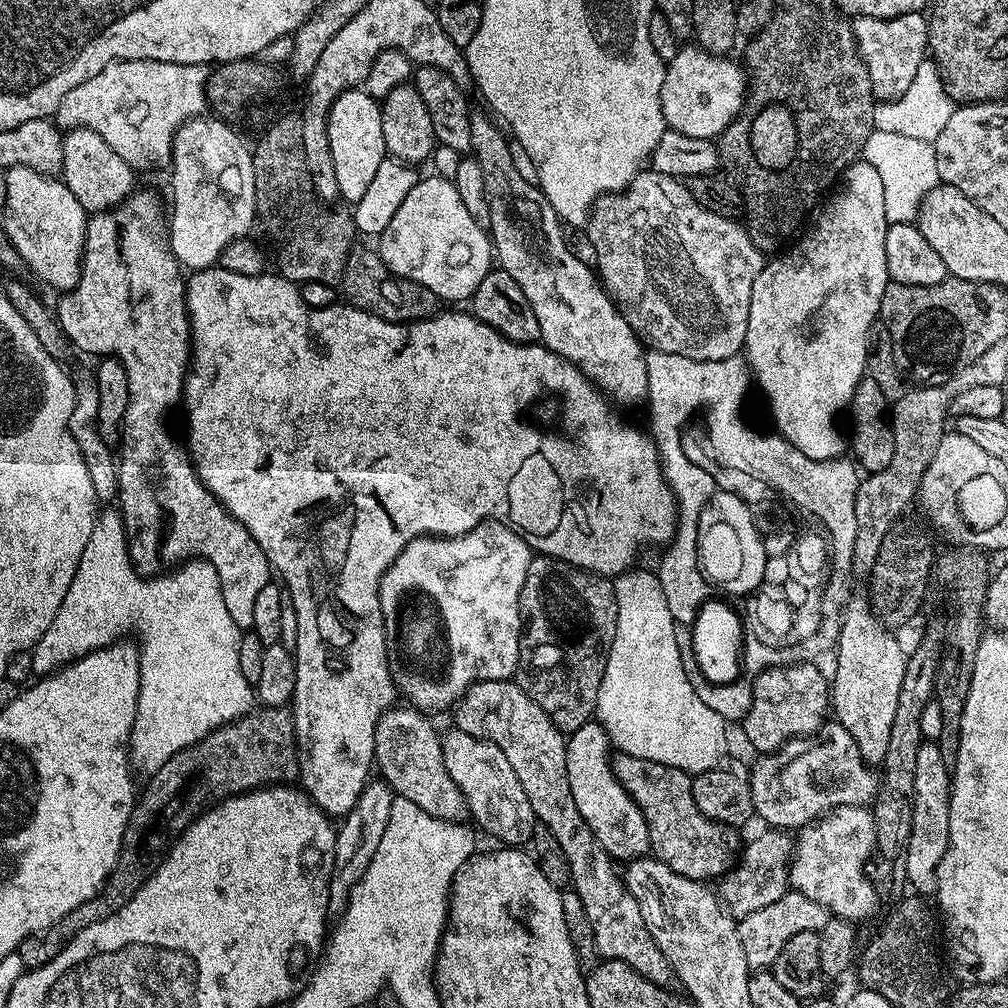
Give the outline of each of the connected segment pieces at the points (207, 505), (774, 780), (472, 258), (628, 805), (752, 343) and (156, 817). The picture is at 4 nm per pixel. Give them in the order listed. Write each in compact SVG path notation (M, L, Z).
M133 191L131 196L115 208L110 208L106 212L93 212L88 218L88 229L84 239L84 264L80 268L80 277L74 287L63 293L59 297L60 301L54 304L56 320L60 324L60 329L67 336L69 345L80 352L87 348L93 348L100 358L115 358L121 360L126 366L126 378L130 378L130 402L126 406L124 415L124 426L122 429L122 447L118 452L118 471L120 473L120 490L118 493L118 511L124 517L124 533L128 539L128 553L132 559L132 565L142 576L158 576L175 569L177 566L193 559L203 558L218 570L218 582L222 586L222 598L226 598L226 610L230 610L230 618L241 630L248 630L252 627L254 618L254 602L258 599L258 594L262 586L266 586L274 576L274 569L269 564L266 554L262 554L262 546L254 542L254 538L242 526L242 522L235 520L230 513L210 494L210 490L196 476L196 469L192 467L192 457L189 456L187 447L180 444L172 437L172 432L168 429L168 411L172 407L179 405L182 400L184 390L184 378L186 369L189 367L192 358L192 328L188 324L188 307L184 301L184 290L186 287L186 276L182 271L182 265L176 261L176 255L170 247L169 237L166 235L166 208L160 205L160 200L152 192Z
M835 722L825 723L819 732L807 738L787 740L777 752L761 755L759 759L756 765L751 765L748 778L752 791L752 806L755 815L761 816L768 823L765 825L776 830L799 830L834 808L863 808L871 805L879 790L880 776L874 771L873 765L864 761L854 738L850 738L848 731Z
M429 174L425 180L424 177L417 179L414 190L406 194L402 206L398 206L394 218L390 218L390 226L380 233L378 251L393 276L413 280L426 286L426 290L434 290L434 294L444 302L467 301L478 290L478 282L482 282L482 278L486 278L486 274L494 267L494 249L485 225L478 223L470 210L466 210L452 182L435 174Z
M599 722L586 723L567 737L566 778L570 778L570 794L574 794L574 806L578 806L582 822L590 826L606 854L616 862L631 862L649 855L650 830L642 810L638 810L634 798L626 794L622 782L618 782L614 774L613 755L608 731Z
M862 158L857 159L844 169L838 180L838 187L827 197L827 200L828 205L824 209L822 209L823 207L819 209L821 212L820 217L816 220L816 225L804 237L801 235L791 245L791 248L793 247L792 252L784 250L773 255L765 263L764 269L758 274L758 278L754 278L754 294L750 294L750 318L746 322L746 338L744 339L742 355L755 387L757 384L760 387L761 394L768 399L768 408L772 411L773 422L776 423L777 429L775 428L775 431L808 459L839 460L846 452L846 436L845 433L844 436L840 433L840 424L836 421L836 415L843 408L845 411L849 407L858 382L863 380L866 375L866 354L868 353L870 326L879 317L882 294L890 283L886 270L886 230L889 223L886 218L886 198L882 195L882 178L878 178L878 170L874 170L874 166L870 166Z
M284 706L257 707L246 715L239 716L231 724L224 724L214 730L194 746L174 754L174 758L151 773L149 780L152 781L145 788L143 785L124 831L120 858L116 861L116 869L112 871L107 884L97 896L82 902L78 910L70 910L70 914L46 926L46 930L31 932L20 943L18 951L25 969L41 968L46 966L46 962L54 962L54 958L58 958L58 954L62 954L62 950L66 950L72 939L86 930L86 926L94 926L94 922L102 922L110 918L110 914L122 910L124 903L134 898L134 894L138 894L138 890L148 879L148 860L155 861L169 842L175 841L180 833L192 825L196 817L207 812L217 802L230 796L241 796L253 788L292 782L299 775L296 727L291 711Z

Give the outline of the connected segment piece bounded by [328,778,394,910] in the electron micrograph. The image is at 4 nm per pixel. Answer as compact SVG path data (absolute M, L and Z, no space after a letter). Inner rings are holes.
M383 778L369 779L368 785L362 790L358 802L354 802L354 810L350 810L339 821L336 828L336 849L334 850L334 870L332 871L332 881L328 887L328 906L332 910L343 910L348 907L348 898L352 894L352 888L366 874L374 854L378 850L378 842L382 842L382 834L386 834L386 826L390 822L392 813L392 802L394 793L387 781Z

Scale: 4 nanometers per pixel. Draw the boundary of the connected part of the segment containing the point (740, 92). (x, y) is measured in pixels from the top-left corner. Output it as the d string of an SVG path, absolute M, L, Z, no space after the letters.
M681 47L664 69L660 95L664 122L678 134L715 141L746 107L744 91L749 91L750 84L744 81L745 69L737 61L736 65L728 56L712 56L705 48L691 47Z

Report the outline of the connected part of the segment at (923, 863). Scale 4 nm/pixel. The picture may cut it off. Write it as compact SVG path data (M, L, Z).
M923 741L916 757L910 836L906 854L906 880L919 895L930 896L937 886L937 866L949 845L949 798L951 773L933 741Z

